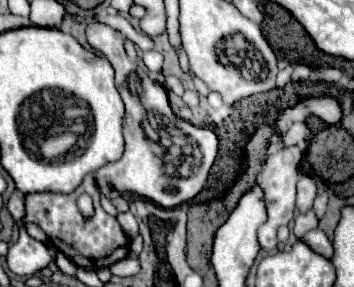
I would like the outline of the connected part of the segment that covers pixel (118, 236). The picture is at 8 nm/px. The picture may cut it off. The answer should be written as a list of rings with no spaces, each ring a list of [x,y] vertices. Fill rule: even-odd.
[[[89,174],[83,180],[83,184],[77,190],[73,190],[71,194],[53,194],[53,192],[27,194],[25,196],[25,208],[27,208],[27,220],[39,224],[45,230],[45,234],[49,236],[49,240],[53,242],[53,246],[59,252],[63,252],[65,256],[69,256],[69,260],[73,260],[81,268],[99,270],[99,268],[115,264],[117,260],[123,260],[129,254],[129,238],[121,230],[117,218],[109,216],[103,210],[103,206],[99,202],[99,190],[95,186],[93,174]],[[83,192],[93,196],[95,214],[89,220],[85,220],[77,208],[77,198]]]

